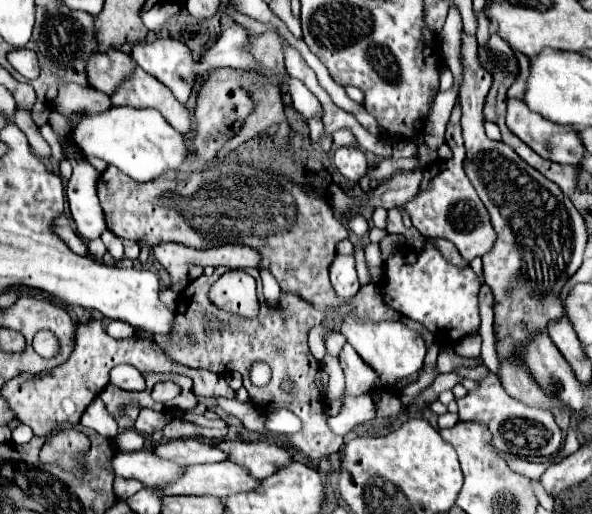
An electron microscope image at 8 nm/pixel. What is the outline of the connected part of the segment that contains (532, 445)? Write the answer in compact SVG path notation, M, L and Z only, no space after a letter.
M488 373L482 381L478 381L478 389L468 391L466 397L458 399L458 415L460 419L482 421L490 427L492 447L500 453L514 453L526 457L550 457L558 453L562 445L562 429L556 425L554 415L550 411L526 407L524 403L512 399L500 385L494 373Z

